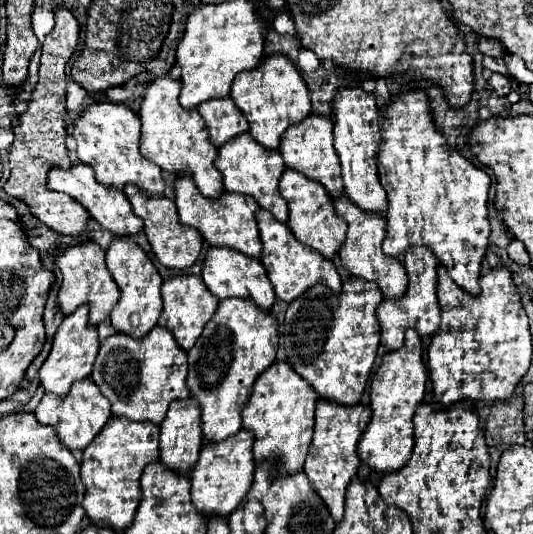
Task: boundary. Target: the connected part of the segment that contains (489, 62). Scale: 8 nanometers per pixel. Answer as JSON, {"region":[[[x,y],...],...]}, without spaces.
{"region":[[[484,57],[482,59],[482,65],[486,67],[486,69],[490,69],[490,71],[494,71],[494,73],[502,73],[502,75],[508,75],[508,71],[506,71],[506,65],[504,65],[504,61],[500,59],[500,57]]]}

